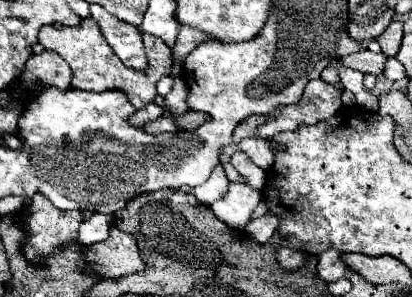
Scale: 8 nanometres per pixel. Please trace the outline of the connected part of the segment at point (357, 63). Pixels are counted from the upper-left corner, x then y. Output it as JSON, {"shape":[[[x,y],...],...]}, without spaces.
{"shape":[[[362,50],[362,52],[356,52],[352,56],[346,56],[342,58],[344,60],[344,66],[346,68],[352,68],[352,70],[358,70],[358,72],[370,72],[370,74],[382,74],[384,70],[384,60],[386,56],[384,54],[376,54],[376,52],[370,52],[370,50]]]}

